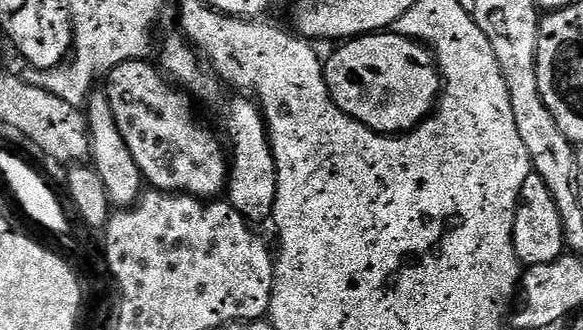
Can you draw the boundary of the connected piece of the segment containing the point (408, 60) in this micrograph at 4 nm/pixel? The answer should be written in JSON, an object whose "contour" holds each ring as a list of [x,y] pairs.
{"contour":[[[393,33],[359,35],[341,44],[342,47],[324,63],[326,84],[330,98],[344,113],[360,121],[368,129],[381,135],[401,135],[422,124],[433,112],[442,93],[442,77],[438,74],[436,60],[429,50],[416,39]]]}

